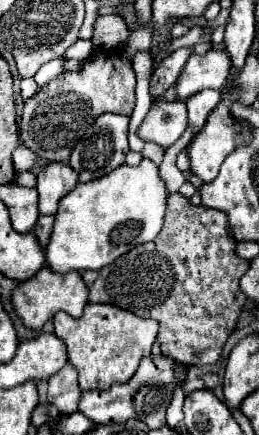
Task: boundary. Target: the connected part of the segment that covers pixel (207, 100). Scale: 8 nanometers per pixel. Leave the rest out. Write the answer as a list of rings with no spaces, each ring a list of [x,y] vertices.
[[[203,89],[203,91],[199,91],[187,99],[189,127],[193,127],[195,135],[203,129],[207,115],[217,107],[219,101],[221,101],[221,91],[215,91],[215,89]]]

